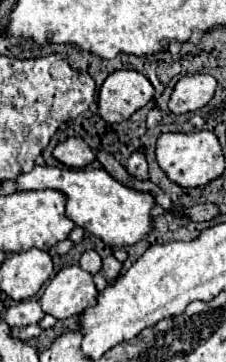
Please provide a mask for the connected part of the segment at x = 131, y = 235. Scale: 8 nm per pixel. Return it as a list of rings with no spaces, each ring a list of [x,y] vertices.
[[[35,167],[29,173],[21,173],[17,179],[17,191],[55,189],[67,197],[65,215],[81,229],[101,237],[107,245],[123,247],[141,241],[151,231],[151,207],[155,199],[149,193],[129,189],[115,181],[105,169],[67,169],[67,167]]]

